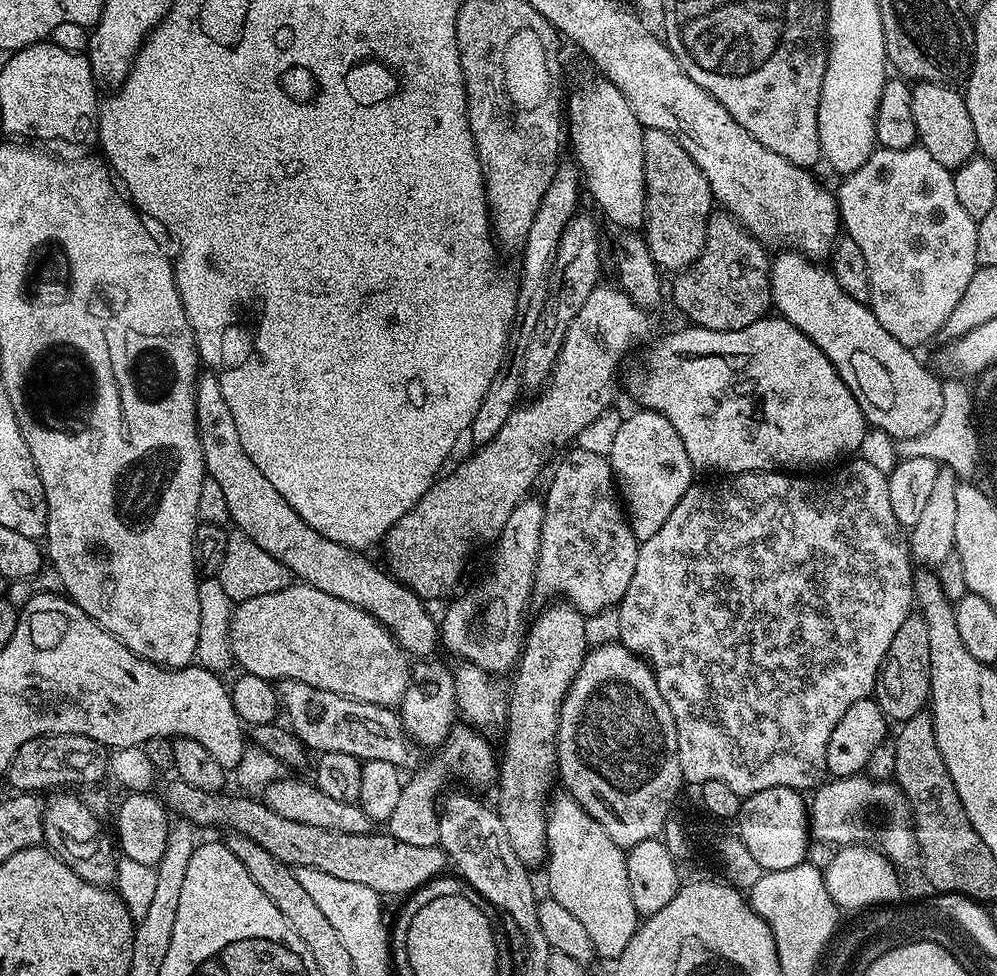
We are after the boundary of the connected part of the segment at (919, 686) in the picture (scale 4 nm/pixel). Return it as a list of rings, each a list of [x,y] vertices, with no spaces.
[[[909,614],[898,634],[894,634],[894,642],[890,642],[890,650],[880,668],[880,679],[874,689],[874,699],[889,721],[903,722],[925,711],[929,707],[931,694],[928,623],[919,614]]]

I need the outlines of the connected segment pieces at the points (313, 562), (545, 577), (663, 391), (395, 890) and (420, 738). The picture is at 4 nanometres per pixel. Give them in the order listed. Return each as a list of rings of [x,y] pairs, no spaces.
[[[207,370],[197,377],[195,416],[199,440],[202,442],[205,473],[221,487],[226,506],[229,507],[231,523],[257,542],[272,558],[282,562],[299,581],[366,610],[386,625],[409,655],[420,656],[416,658],[431,657],[440,644],[439,625],[426,610],[425,601],[385,569],[380,570],[364,557],[367,555],[318,534],[294,511],[243,449],[222,388],[216,376]]]
[[[579,446],[573,448],[573,452],[568,452],[561,458],[560,465],[548,484],[548,496],[544,500],[542,538],[536,559],[534,592],[544,602],[563,598],[578,611],[591,614],[619,605],[630,586],[630,578],[634,578],[640,544],[632,533],[632,527],[628,525],[626,509],[618,495],[616,482],[612,478],[612,464],[607,456]]]
[[[772,314],[742,330],[730,330],[729,332],[706,330],[695,326],[687,327],[681,332],[672,332],[669,336],[662,337],[649,350],[648,360],[643,370],[631,376],[628,382],[628,392],[640,403],[637,405],[641,409],[662,414],[674,426],[674,430],[678,430],[678,436],[682,438],[682,446],[686,446],[686,454],[697,473],[716,472],[712,474],[719,474],[721,477],[737,476],[743,472],[800,474],[805,470],[827,469],[829,466],[859,453],[856,451],[864,444],[864,428],[866,429],[862,410],[858,406],[854,394],[850,394],[846,382],[842,382],[838,370],[834,370],[830,358],[826,358],[826,354],[822,354],[822,350],[818,350],[818,346],[814,346],[814,342],[810,342],[810,338],[806,338],[806,334],[802,334],[802,330],[798,330],[798,326],[794,326],[779,315]]]
[[[168,779],[164,784],[163,803],[177,817],[187,820],[197,829],[212,828],[217,824],[218,827],[225,828],[225,833],[238,832],[258,842],[262,850],[270,850],[274,858],[286,862],[291,868],[313,868],[322,874],[342,878],[342,882],[358,882],[358,886],[370,886],[370,890],[379,892],[384,898],[400,895],[403,897],[415,892],[423,884],[436,879],[450,864],[443,848],[437,845],[410,845],[383,831],[380,833],[379,830],[366,834],[342,834],[334,830],[321,830],[318,826],[290,822],[290,818],[274,814],[274,810],[270,810],[263,799],[253,798],[248,794],[217,795],[215,792],[198,790],[190,786],[190,782]]]
[[[436,659],[417,663],[413,667],[412,683],[408,685],[406,694],[400,699],[398,705],[398,713],[405,734],[413,744],[424,750],[439,749],[444,739],[452,733],[458,720],[456,677],[451,667],[448,669],[442,661]]]

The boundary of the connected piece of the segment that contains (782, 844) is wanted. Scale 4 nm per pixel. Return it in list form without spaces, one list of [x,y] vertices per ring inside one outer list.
[[[786,786],[758,790],[758,794],[743,797],[740,801],[738,835],[765,872],[790,870],[790,866],[805,863],[810,841],[810,808],[799,791]]]

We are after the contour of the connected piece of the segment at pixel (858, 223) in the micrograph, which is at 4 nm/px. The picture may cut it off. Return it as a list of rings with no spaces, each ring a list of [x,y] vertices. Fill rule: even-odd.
[[[915,144],[909,148],[902,150],[890,150],[889,148],[878,148],[872,152],[870,158],[858,168],[858,170],[849,173],[839,190],[836,190],[837,204],[840,210],[841,225],[845,233],[858,243],[865,255],[867,270],[870,275],[871,298],[869,307],[878,318],[879,325],[892,338],[898,339],[903,345],[909,348],[918,348],[918,345],[926,343],[932,336],[941,333],[946,319],[957,306],[958,301],[962,298],[963,291],[970,284],[970,278],[975,274],[977,265],[977,230],[979,225],[977,221],[970,218],[970,214],[966,213],[959,199],[955,195],[954,182],[951,169],[939,165],[930,152]]]

